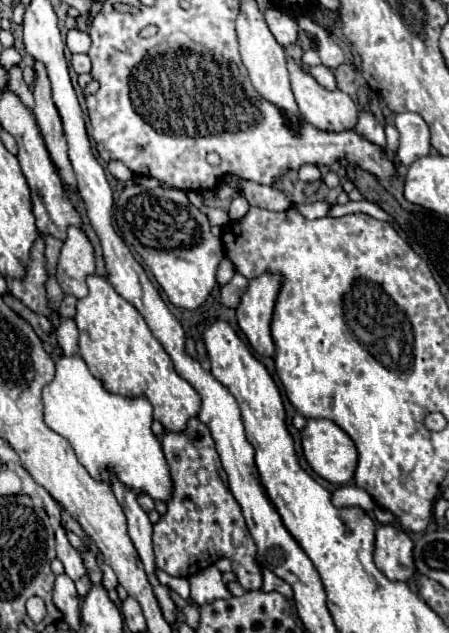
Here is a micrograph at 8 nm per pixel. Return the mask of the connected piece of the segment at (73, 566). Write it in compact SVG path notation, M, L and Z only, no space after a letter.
M56 530L56 558L64 564L64 572L76 582L86 574L86 568L78 550L74 550L66 538L66 530Z

